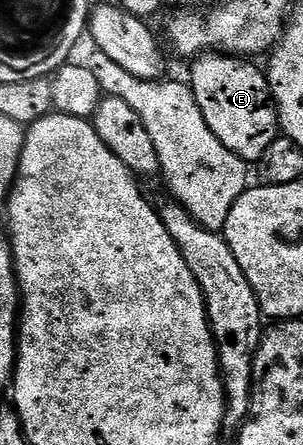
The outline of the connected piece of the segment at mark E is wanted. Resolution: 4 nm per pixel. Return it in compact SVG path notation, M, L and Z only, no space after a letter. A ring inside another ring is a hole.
M205 52L191 63L190 87L214 136L244 162L256 164L277 138L278 123L265 71L248 62L251 61L223 52Z

